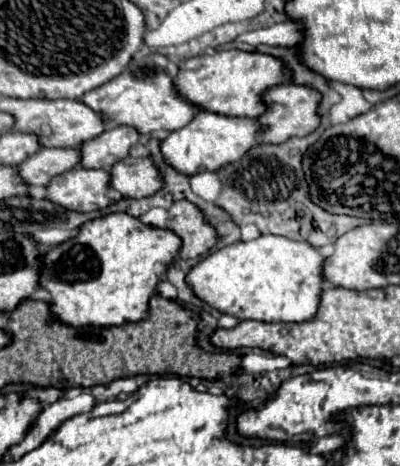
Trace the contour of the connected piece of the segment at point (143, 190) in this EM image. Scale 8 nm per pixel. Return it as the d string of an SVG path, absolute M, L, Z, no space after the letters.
M126 157L110 169L110 189L130 199L142 199L162 187L162 175L150 157Z

